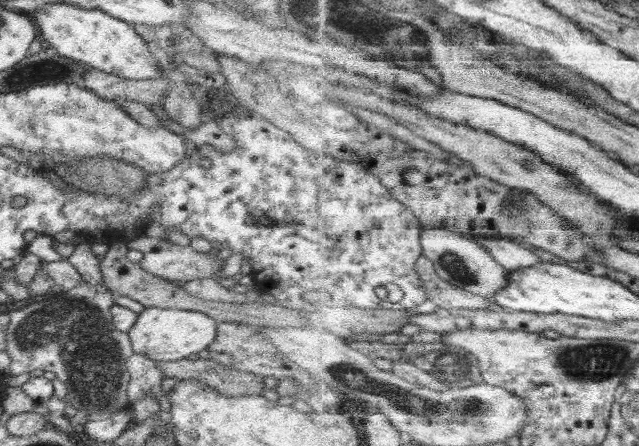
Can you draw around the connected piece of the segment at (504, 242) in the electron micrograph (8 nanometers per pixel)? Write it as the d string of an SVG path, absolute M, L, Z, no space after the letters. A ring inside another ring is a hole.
M477 237L477 240L491 251L497 262L513 271L521 271L543 263L543 259L529 249L520 245L520 241L509 239L487 239Z

